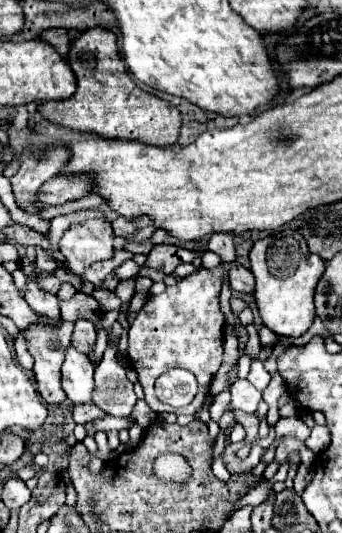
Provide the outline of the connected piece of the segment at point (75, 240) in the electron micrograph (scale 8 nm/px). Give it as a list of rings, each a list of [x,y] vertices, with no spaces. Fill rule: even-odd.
[[[86,220],[70,226],[60,240],[60,252],[66,258],[68,272],[82,276],[94,262],[114,256],[110,224],[104,220]]]

